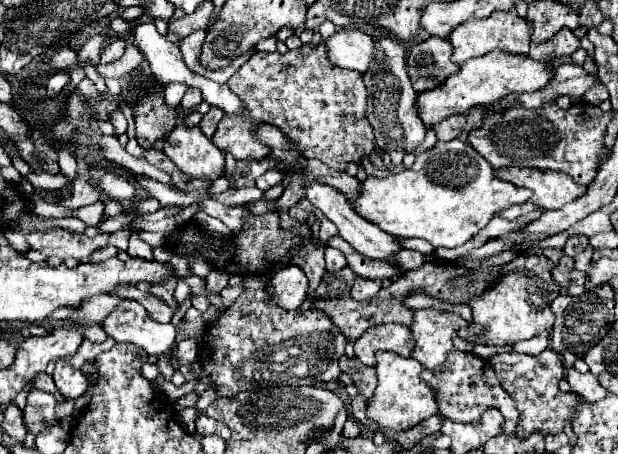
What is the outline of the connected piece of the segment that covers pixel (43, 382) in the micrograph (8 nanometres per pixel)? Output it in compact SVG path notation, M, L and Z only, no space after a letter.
M39 373L39 377L33 381L33 387L35 387L35 389L43 389L43 391L53 393L53 395L57 397L57 401L59 401L59 403L63 403L63 397L61 397L61 393L57 391L57 387L55 387L55 383L53 383L53 379L51 379L49 375Z

